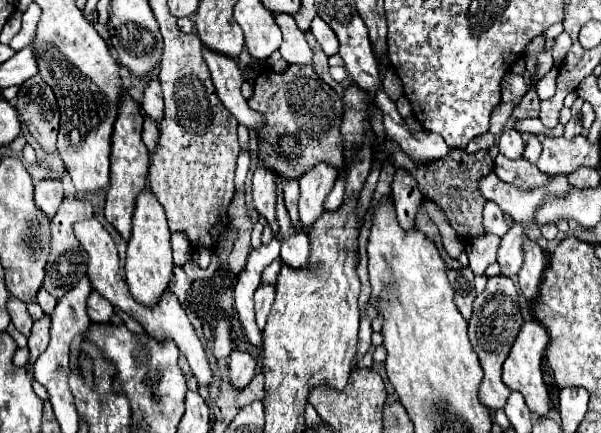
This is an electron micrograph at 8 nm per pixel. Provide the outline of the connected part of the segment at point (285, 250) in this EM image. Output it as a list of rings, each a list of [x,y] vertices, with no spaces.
[[[279,184],[279,198],[277,198],[277,220],[279,220],[279,234],[277,240],[281,242],[281,260],[289,268],[307,268],[309,266],[309,238],[303,232],[297,232],[297,228],[291,224],[289,214],[283,204],[283,190]]]

